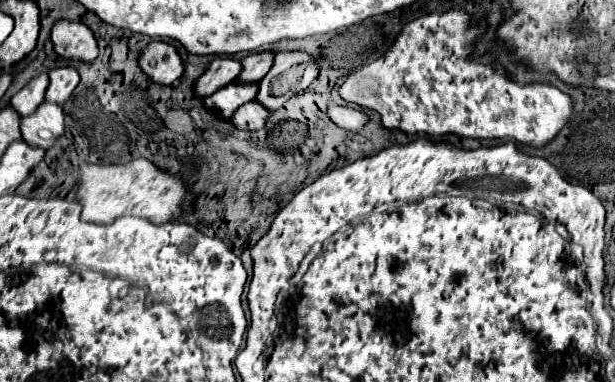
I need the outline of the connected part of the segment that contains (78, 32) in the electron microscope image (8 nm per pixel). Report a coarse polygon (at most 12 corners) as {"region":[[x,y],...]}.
{"region":[[57,20],[55,52],[91,62],[97,40],[83,22]]}

